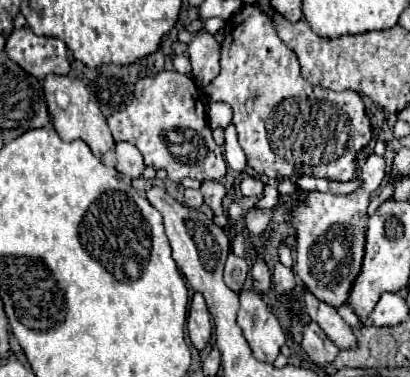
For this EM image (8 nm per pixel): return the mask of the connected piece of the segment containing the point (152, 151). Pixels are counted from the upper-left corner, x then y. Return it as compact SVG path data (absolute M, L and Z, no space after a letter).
M160 71L154 77L144 77L136 83L132 101L112 113L108 117L108 127L112 131L114 141L128 141L140 149L144 155L144 163L152 165L154 169L166 169L168 177L176 183L180 183L184 177L192 179L222 179L226 175L226 161L222 157L222 149L212 139L212 129L206 123L206 97L196 89L196 83L192 77L182 75L178 71Z

